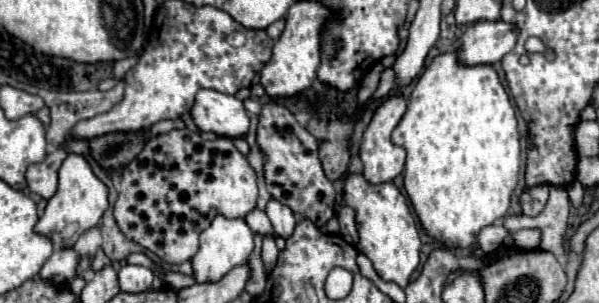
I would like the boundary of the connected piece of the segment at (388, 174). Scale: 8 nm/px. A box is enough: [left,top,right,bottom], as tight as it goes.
[361,95,407,183]

